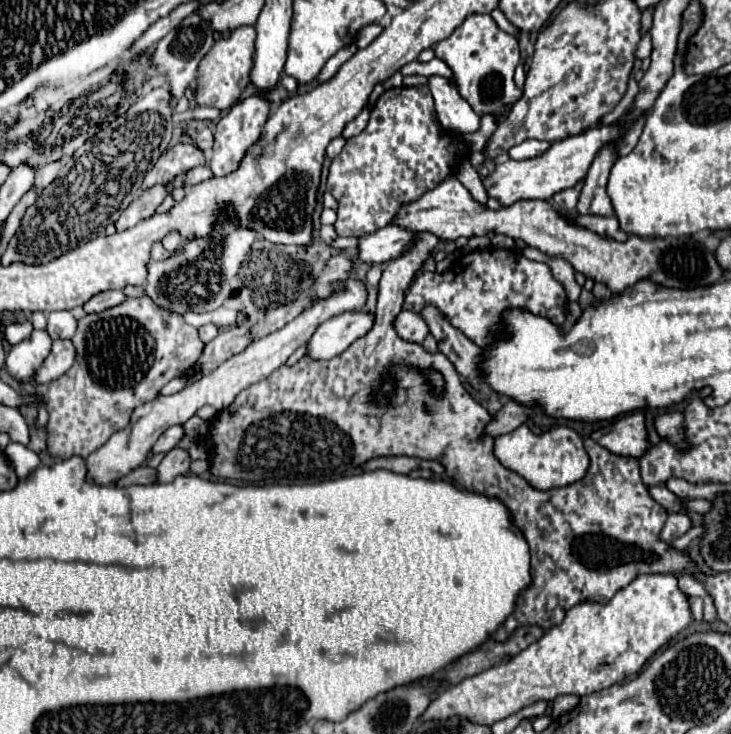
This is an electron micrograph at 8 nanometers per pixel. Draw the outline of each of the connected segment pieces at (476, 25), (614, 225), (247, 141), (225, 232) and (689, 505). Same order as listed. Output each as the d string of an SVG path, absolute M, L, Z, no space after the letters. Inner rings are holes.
M472 14L454 34L434 48L436 56L442 58L454 72L454 82L460 96L482 116L486 112L504 116L510 106L522 96L514 84L514 68L520 64L518 40L512 34L502 32L490 14Z
M574 216L574 220L580 224L580 226L586 226L590 232L596 232L598 236L602 238L610 238L610 240L616 240L616 242L626 242L628 234L620 230L618 226L618 220L614 216L608 216L608 218L594 218L594 216Z
M250 96L244 100L238 100L216 124L216 142L214 142L214 152L212 152L212 160L210 160L210 170L214 172L214 176L226 176L232 174L238 168L238 162L242 160L242 154L246 154L246 150L258 142L258 138L262 136L262 126L266 124L270 114L270 102L264 96Z
M226 208L222 218L218 218L218 226L214 226L214 230L206 238L184 240L182 250L176 256L170 256L160 262L150 260L150 266L146 266L148 276L142 290L148 298L152 298L158 308L170 310L172 314L216 310L232 294L230 280L238 274L240 264L248 256L254 240L254 230L238 226L238 220ZM176 278L184 278L184 282Z
M684 500L684 506L686 510L700 512L700 514L706 514L706 510L712 510L712 504L708 500Z

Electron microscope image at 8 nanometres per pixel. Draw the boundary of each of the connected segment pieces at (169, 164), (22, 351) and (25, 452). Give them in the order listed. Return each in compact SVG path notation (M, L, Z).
M180 142L180 144L172 146L170 150L166 150L158 158L154 168L146 172L144 182L142 182L142 190L148 190L150 186L156 186L156 184L162 184L168 188L176 176L186 174L194 166L206 166L204 152L192 144Z
M34 330L32 336L10 348L6 356L6 372L16 382L34 382L34 374L38 366L42 366L44 358L50 354L50 336L48 332Z
M10 442L6 446L4 454L6 454L6 460L10 462L10 466L14 466L20 480L26 478L26 474L32 474L41 463L36 452L32 452L28 446L16 444L16 442Z

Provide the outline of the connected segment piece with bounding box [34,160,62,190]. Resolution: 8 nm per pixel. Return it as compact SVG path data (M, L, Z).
M58 160L58 162L50 162L50 164L46 164L46 166L40 166L38 170L36 170L36 182L34 182L34 186L38 188L38 190L42 190L44 186L48 186L56 176L58 176L58 170L62 168L62 160Z

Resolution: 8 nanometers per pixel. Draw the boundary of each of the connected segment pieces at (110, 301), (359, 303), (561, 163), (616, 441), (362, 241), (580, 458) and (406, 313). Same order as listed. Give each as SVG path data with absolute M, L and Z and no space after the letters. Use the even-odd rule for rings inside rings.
M106 290L102 294L96 294L94 298L90 298L90 302L84 304L84 312L102 312L108 310L112 306L118 306L124 302L124 292L122 290Z
M348 278L346 282L342 282L342 288L338 288L334 294L330 294L330 298L314 298L314 302L310 302L310 306L306 310L302 310L302 314L298 314L282 330L276 330L276 332L268 334L266 338L252 342L246 350L228 358L222 366L218 366L208 376L202 376L194 382L188 382L184 390L180 390L172 396L160 394L152 402L146 402L144 406L136 408L132 414L130 426L112 434L110 440L102 448L98 448L96 452L92 452L86 458L88 480L92 480L96 484L114 484L116 480L120 480L122 476L126 476L128 472L132 472L134 468L138 468L146 460L154 442L158 440L158 436L164 430L168 430L174 424L184 424L190 416L196 414L198 408L202 408L208 402L216 410L224 410L226 406L230 406L230 402L234 402L234 398L242 390L246 390L246 386L252 386L254 382L268 378L276 368L280 368L296 348L300 348L302 344L306 344L310 340L310 336L314 334L318 324L322 324L338 314L344 314L344 312L362 310L366 304L366 298L368 298L368 286L362 280Z
M638 118L638 122L634 122L634 126L622 130L622 126L618 126L618 122L612 124L598 124L582 134L564 138L560 142L554 142L546 154L540 154L536 158L528 158L528 160L506 160L506 162L498 162L490 176L484 178L484 188L488 192L488 196L500 200L504 206L510 206L518 200L550 200L556 192L562 192L566 188L576 186L588 172L592 160L596 158L598 150L602 150L602 146L614 144L616 156L626 156L634 150L640 134L642 134L642 126L644 126L644 118Z
M642 412L624 414L616 422L594 430L590 438L594 438L600 446L608 448L614 454L632 456L632 458L640 458L650 446L646 438L646 426L644 426Z
M394 224L384 226L358 238L358 258L366 264L384 264L392 258L398 258L398 254L410 246L410 240L410 230Z
M522 424L514 432L496 438L494 456L502 462L502 466L520 474L530 486L538 490L550 490L574 484L584 478L590 466L590 458L584 450L582 438L568 426L556 426L548 432L534 434L526 424Z
M402 310L396 320L394 320L394 330L396 334L402 338L402 340L408 340L408 342L422 342L428 334L428 326L424 322L422 316L410 312L410 310Z

